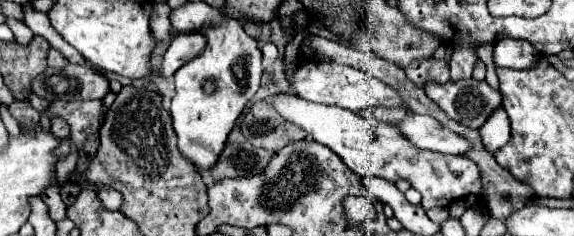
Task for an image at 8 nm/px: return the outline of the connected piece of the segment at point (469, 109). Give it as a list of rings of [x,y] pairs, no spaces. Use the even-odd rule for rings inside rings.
[[[463,79],[463,81],[447,81],[447,83],[435,83],[427,81],[423,85],[427,97],[435,101],[449,119],[463,119],[465,127],[479,129],[493,111],[503,107],[503,95],[497,89],[491,89],[487,81],[475,81]],[[461,103],[461,115],[455,113],[455,105]]]

